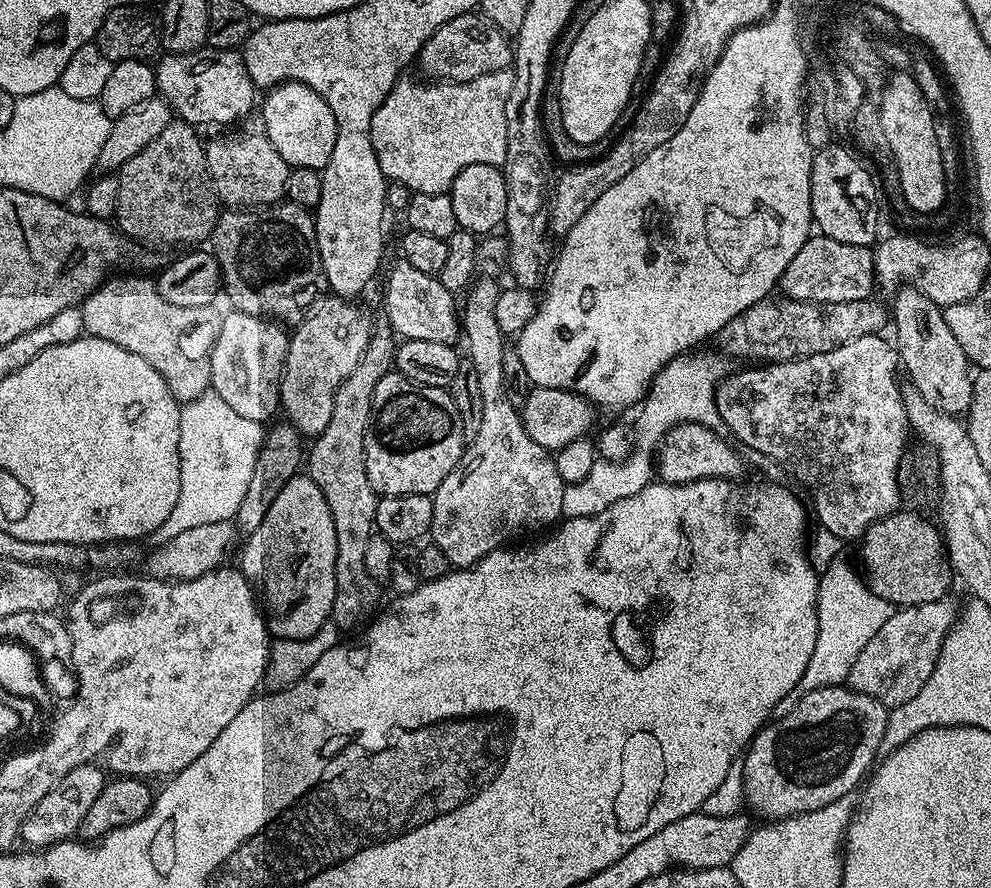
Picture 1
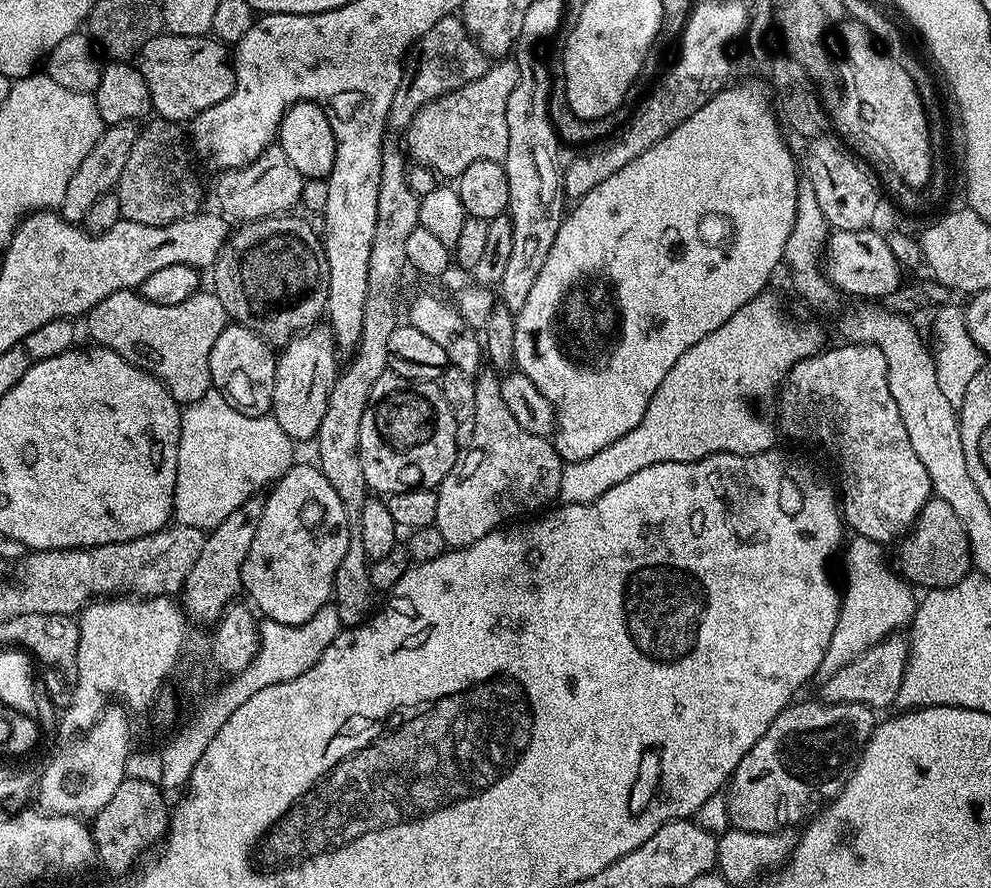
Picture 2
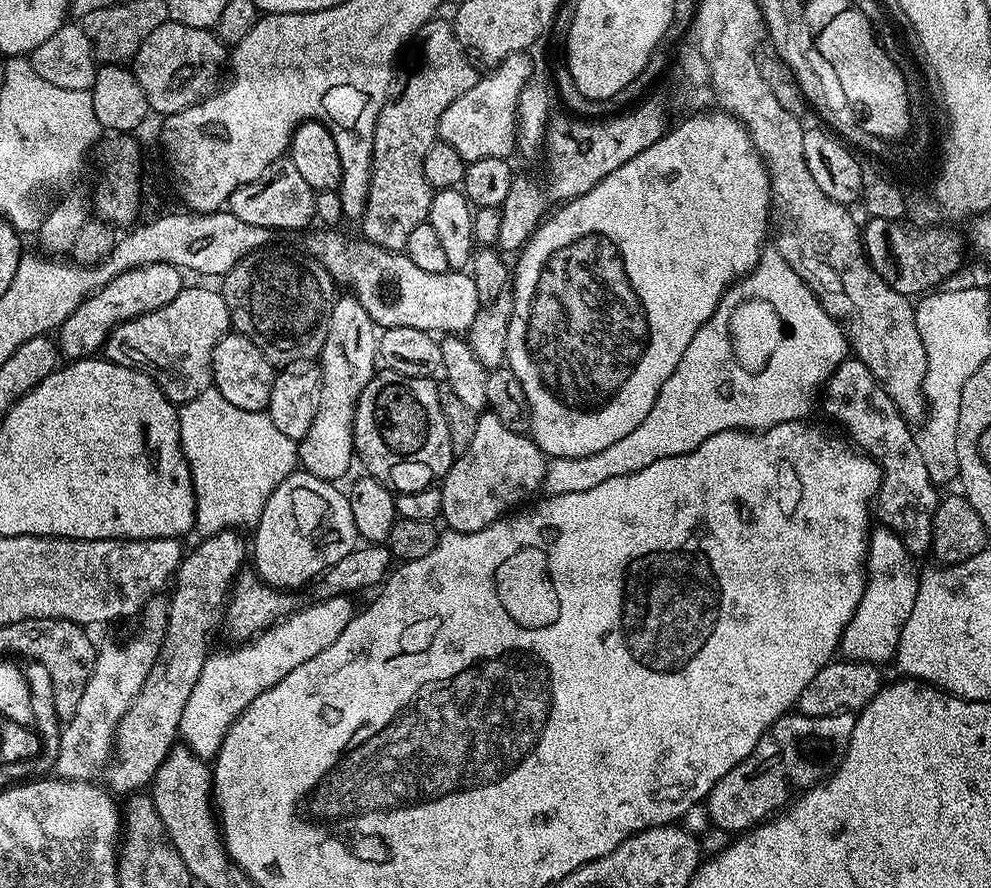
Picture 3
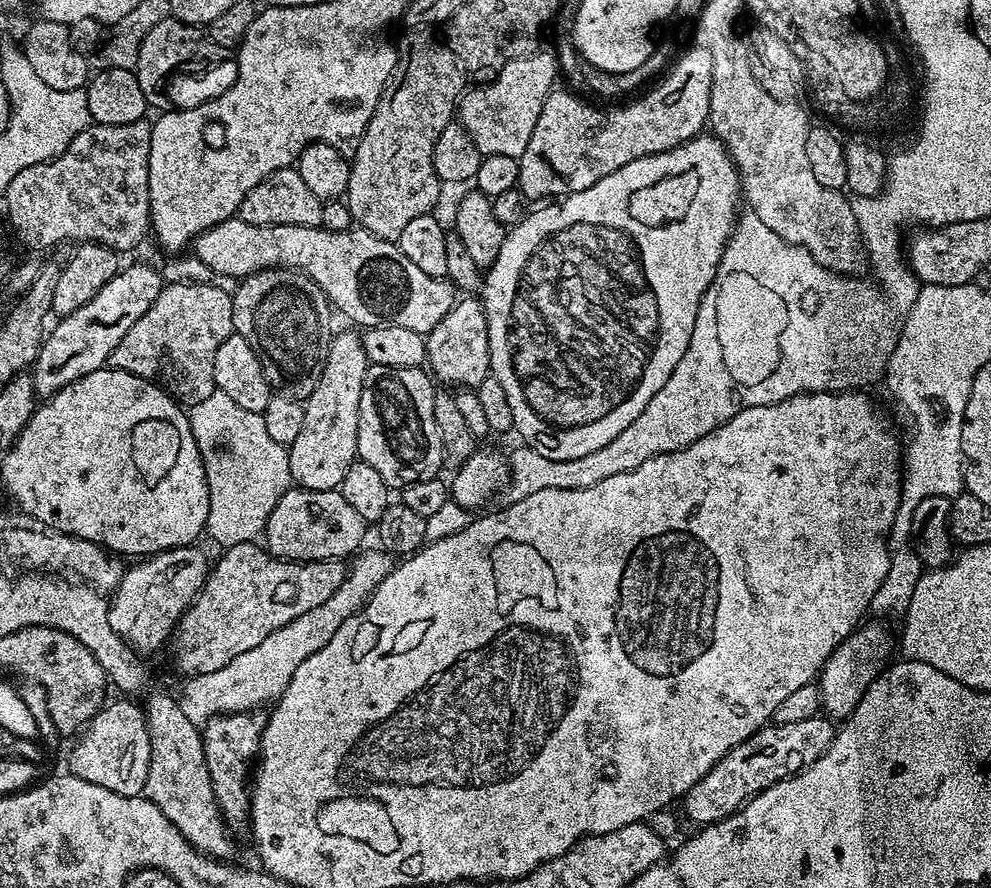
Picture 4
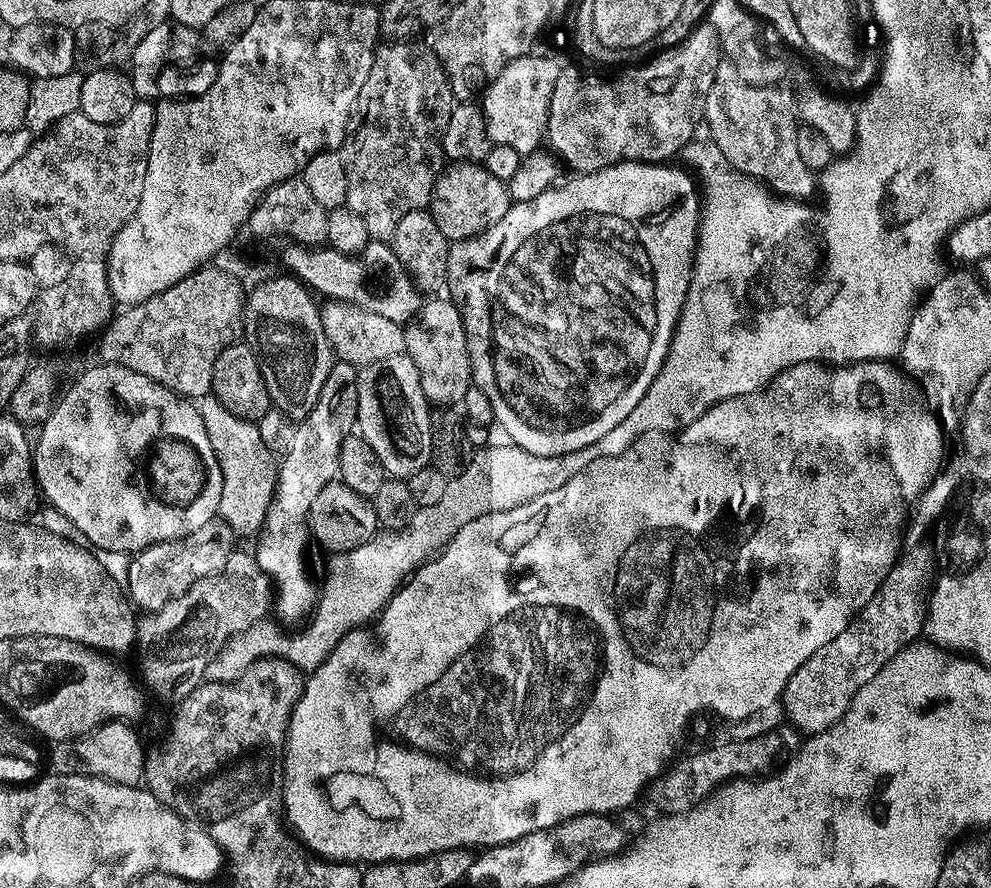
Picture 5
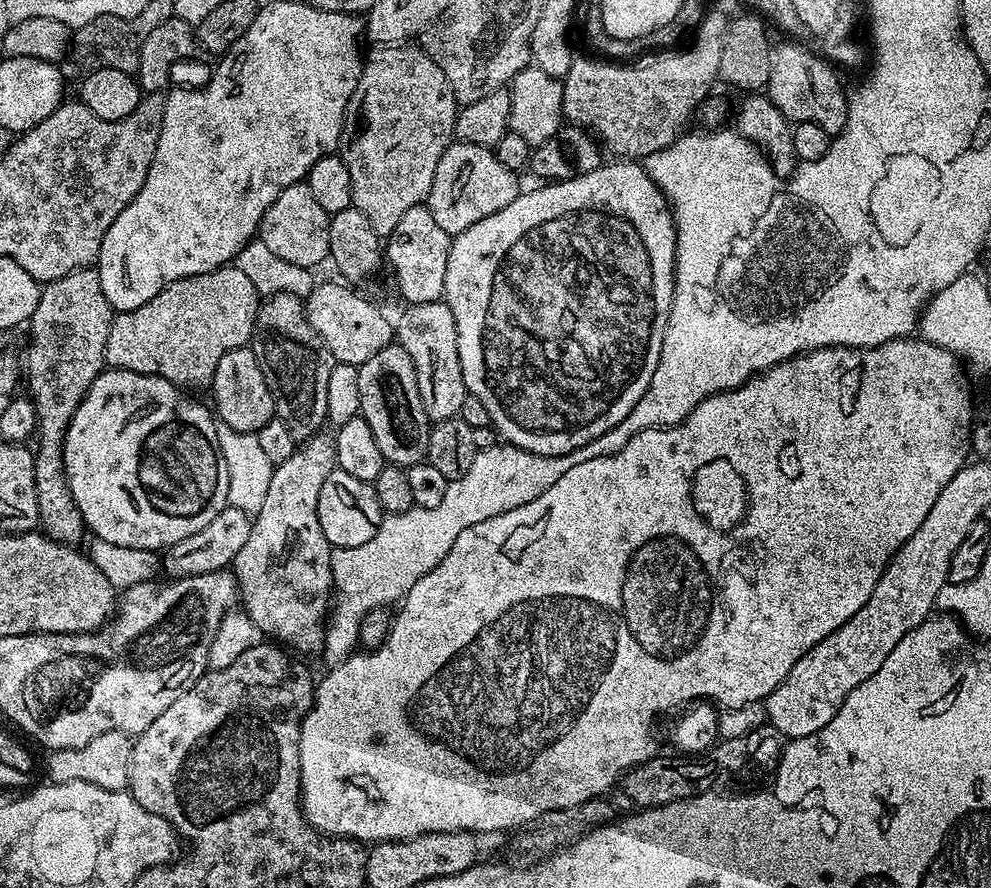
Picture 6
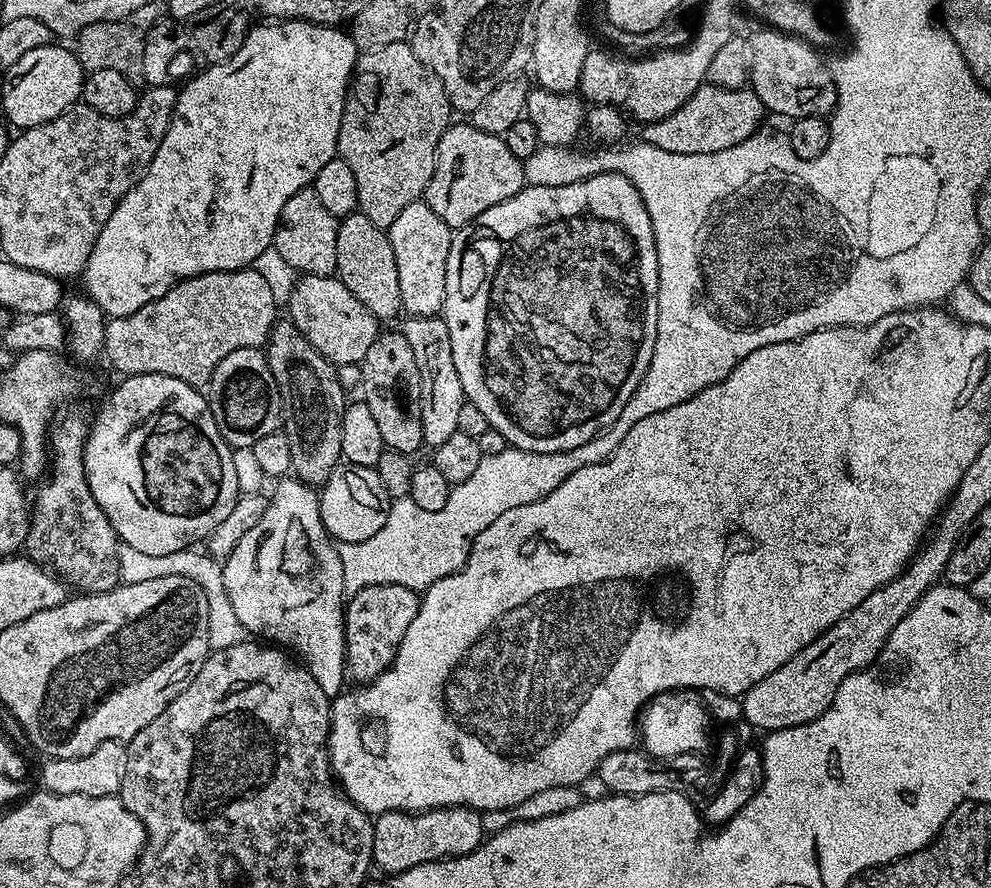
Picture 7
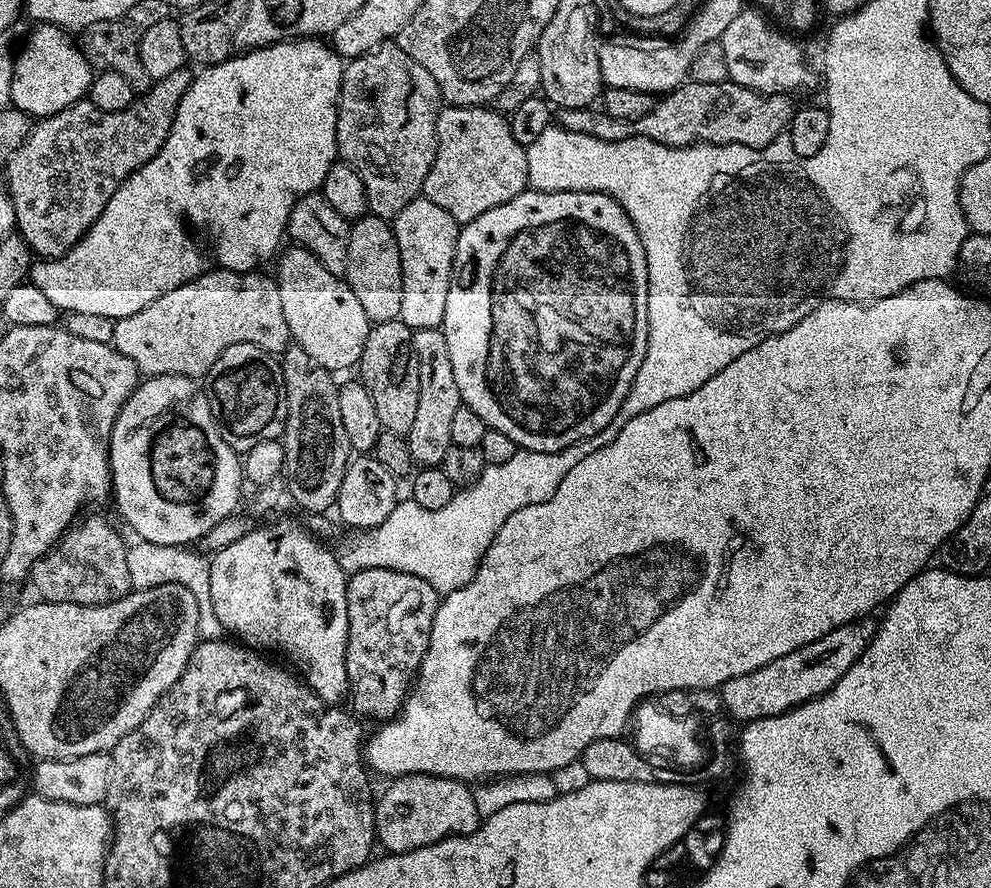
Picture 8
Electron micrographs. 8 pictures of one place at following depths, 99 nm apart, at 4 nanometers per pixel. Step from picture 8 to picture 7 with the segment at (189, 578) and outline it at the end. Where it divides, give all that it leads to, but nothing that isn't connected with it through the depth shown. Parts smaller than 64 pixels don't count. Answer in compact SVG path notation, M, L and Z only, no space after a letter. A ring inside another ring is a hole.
M118 543L118 574L121 584L150 582L153 578L166 578L167 576L181 576L190 578L190 582L198 582L198 586L202 586L202 594L206 594L206 602L210 606L209 649L213 652L226 650L226 646L240 644L246 639L242 622L238 618L234 606L230 603L230 596L226 594L223 563L214 559L213 556L209 556L207 551L191 547L178 550L174 554L145 554L142 550L134 550L134 546Z

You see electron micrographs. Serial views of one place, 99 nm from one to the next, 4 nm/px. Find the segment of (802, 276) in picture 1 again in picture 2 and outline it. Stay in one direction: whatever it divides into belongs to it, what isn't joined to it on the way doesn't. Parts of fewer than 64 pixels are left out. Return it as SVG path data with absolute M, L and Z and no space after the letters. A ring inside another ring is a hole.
M871 227L858 230L836 230L828 237L822 253L822 268L837 293L848 296L883 298L901 287L902 267L890 246Z

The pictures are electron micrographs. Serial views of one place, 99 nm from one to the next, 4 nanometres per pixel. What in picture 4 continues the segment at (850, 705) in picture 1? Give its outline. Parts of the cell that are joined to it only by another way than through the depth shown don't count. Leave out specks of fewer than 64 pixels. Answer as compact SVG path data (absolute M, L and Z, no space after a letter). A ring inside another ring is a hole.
M817 714L802 722L769 723L760 728L746 742L734 746L682 798L684 812L696 826L713 824L730 813L743 808L748 801L770 785L793 776L805 764L814 762L830 746L836 736L837 725Z

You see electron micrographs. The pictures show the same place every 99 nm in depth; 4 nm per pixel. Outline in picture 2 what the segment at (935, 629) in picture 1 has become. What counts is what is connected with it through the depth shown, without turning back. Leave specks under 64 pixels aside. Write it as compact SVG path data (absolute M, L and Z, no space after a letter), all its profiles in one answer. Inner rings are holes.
M893 634L882 642L870 646L866 654L854 658L850 666L842 666L833 676L823 681L820 692L825 704L864 704L867 708L881 710L892 708L902 686L904 671L908 665L908 641L903 635Z

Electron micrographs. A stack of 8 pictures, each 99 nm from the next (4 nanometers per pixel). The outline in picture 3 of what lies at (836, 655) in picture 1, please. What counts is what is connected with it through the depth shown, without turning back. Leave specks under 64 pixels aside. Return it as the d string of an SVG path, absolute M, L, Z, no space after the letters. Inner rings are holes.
M883 526L877 529L877 532L875 529L868 533L862 602L858 602L858 610L842 634L838 652L848 662L884 666L887 660L889 663L895 657L902 626L906 626L906 618L910 618L910 610L914 610L921 573L916 572L913 553L909 552L899 535L896 537L897 533L893 529Z

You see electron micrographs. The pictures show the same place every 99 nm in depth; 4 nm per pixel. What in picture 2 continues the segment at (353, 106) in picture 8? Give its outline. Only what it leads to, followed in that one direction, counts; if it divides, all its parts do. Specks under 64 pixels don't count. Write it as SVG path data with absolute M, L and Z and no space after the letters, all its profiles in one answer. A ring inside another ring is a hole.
M453 14L446 18L438 18L438 22L434 22L434 26L430 26L430 30L426 30L426 34L422 34L422 38L414 45L414 55L407 61L404 77L394 94L392 109L388 111L388 124L391 127L400 128L400 130L407 129L415 116L431 100L438 99L445 92L453 92L456 88L466 86L471 80L482 78L488 73L489 67L490 57L476 45L459 15ZM385 151L382 158L382 178L378 186L378 222L374 226L374 246L370 248L370 278L368 279L368 293L366 294L366 310L362 318L364 329L362 338L357 345L355 352L351 355L352 362L337 375L334 386L330 390L330 398L326 406L326 414L322 418L322 426L316 431L314 445L316 452L320 455L318 467L320 473L334 486L334 491L338 493L338 498L342 502L348 513L359 513L360 507L365 500L369 499L370 489L366 478L362 474L362 462L360 461L360 431L362 430L362 414L366 414L366 406L370 402L370 390L374 390L374 382L382 378L382 374L388 371L388 346L390 334L394 334L398 323L396 317L396 286L403 278L404 272L408 268L406 258L406 241L409 235L419 225L418 206L420 197L416 196L414 190L408 184L409 165L404 165L406 156L403 151Z

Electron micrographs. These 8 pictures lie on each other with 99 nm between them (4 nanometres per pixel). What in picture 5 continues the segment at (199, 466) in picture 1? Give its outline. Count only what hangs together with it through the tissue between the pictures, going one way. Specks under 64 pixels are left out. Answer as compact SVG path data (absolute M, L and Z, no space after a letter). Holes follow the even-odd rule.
M209 394L203 397L199 401L198 407L202 414L202 422L206 426L206 434L210 434L210 446L214 450L214 454L218 458L218 466L222 470L219 519L227 524L237 537L255 537L264 527L264 519L270 510L270 502L274 498L277 457L273 456L270 450L266 450L266 446L262 442L262 434L258 434L258 426L255 422L230 414L230 410L226 410L226 406L222 406L222 402L218 402L215 396Z

